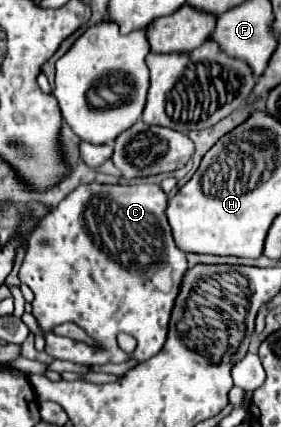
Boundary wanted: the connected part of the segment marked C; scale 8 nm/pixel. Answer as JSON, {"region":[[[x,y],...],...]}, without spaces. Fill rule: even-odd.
{"region":[[[91,183],[91,185],[81,185],[81,187],[77,187],[77,189],[75,189],[73,193],[69,193],[47,217],[43,217],[43,221],[39,223],[39,227],[33,231],[33,235],[31,235],[29,241],[27,241],[27,255],[25,255],[23,267],[21,267],[21,271],[19,271],[19,279],[21,279],[21,283],[25,283],[25,285],[35,293],[35,299],[33,299],[33,303],[31,303],[31,305],[33,305],[33,317],[37,319],[39,329],[43,331],[45,351],[47,351],[51,357],[93,367],[93,365],[105,365],[105,363],[123,363],[123,361],[127,361],[129,357],[133,357],[133,359],[137,359],[137,361],[147,361],[147,359],[151,359],[153,355],[157,355],[157,353],[163,349],[165,339],[167,339],[171,309],[173,309],[173,305],[175,305],[175,295],[179,295],[179,283],[183,281],[183,275],[187,273],[187,267],[189,267],[189,265],[187,265],[187,259],[185,259],[185,253],[183,253],[183,251],[175,245],[175,241],[173,241],[171,227],[169,227],[167,217],[165,217],[165,207],[167,207],[167,195],[161,191],[159,185],[99,185],[99,183]],[[133,239],[143,239],[143,245],[139,247]],[[145,239],[155,239],[155,261],[153,261],[153,257],[147,257],[147,255],[145,255],[145,249],[143,249],[143,247],[145,247]],[[161,269],[169,271],[169,275],[171,275],[169,279],[171,279],[173,287],[171,287],[169,291],[167,291],[167,289],[163,291],[163,289],[155,283],[155,277],[159,275]],[[61,323],[75,323],[75,325],[83,327],[89,337],[97,339],[97,341],[103,345],[103,349],[97,351],[97,349],[91,349],[91,347],[85,345],[85,343],[73,341],[73,339],[69,339],[69,337],[59,337],[59,335],[55,335],[55,333],[53,333],[53,327],[57,327],[57,325],[61,325]],[[119,333],[127,333],[127,335],[133,335],[133,337],[135,337],[137,349],[135,349],[133,355],[127,355],[123,349],[119,349],[119,345],[117,345],[117,335],[119,335]]]}

